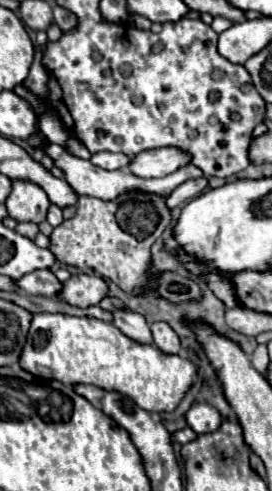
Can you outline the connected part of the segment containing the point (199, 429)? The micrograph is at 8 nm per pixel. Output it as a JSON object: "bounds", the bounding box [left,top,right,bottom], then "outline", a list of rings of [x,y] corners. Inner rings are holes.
{"bounds":[185,403,221,435],"outline":[[[195,403],[195,405],[187,411],[185,419],[187,419],[187,425],[189,425],[195,433],[199,433],[199,435],[213,433],[213,431],[217,431],[217,429],[221,427],[221,415],[219,415],[219,411],[217,411],[213,405],[209,405],[209,403]]]}

